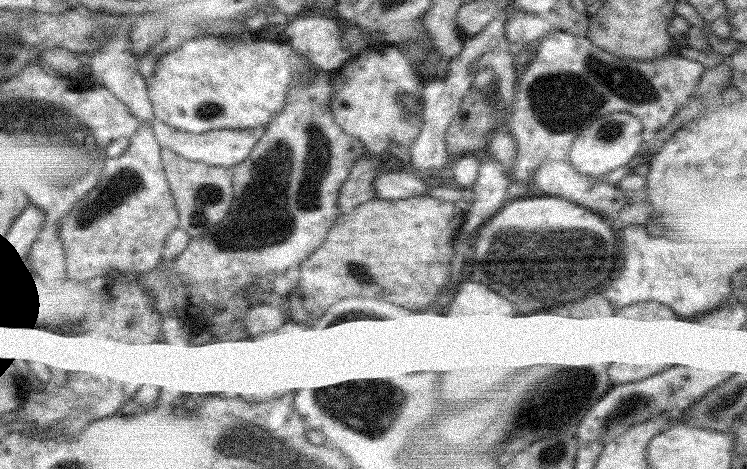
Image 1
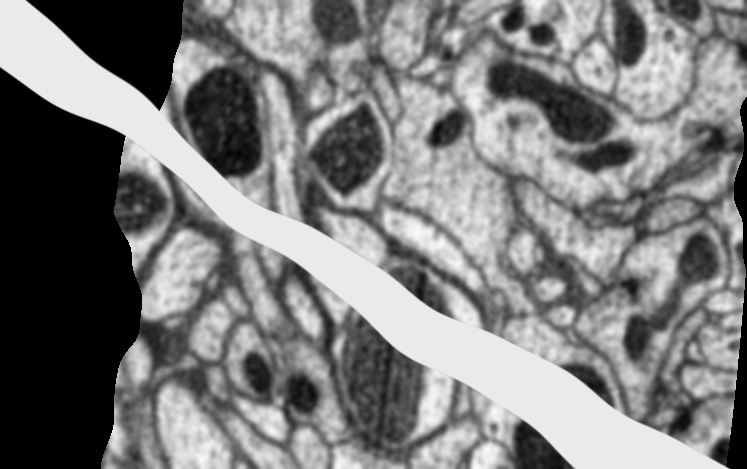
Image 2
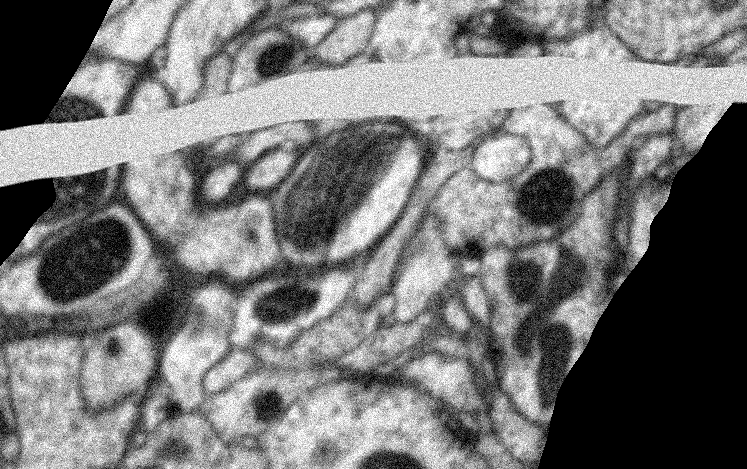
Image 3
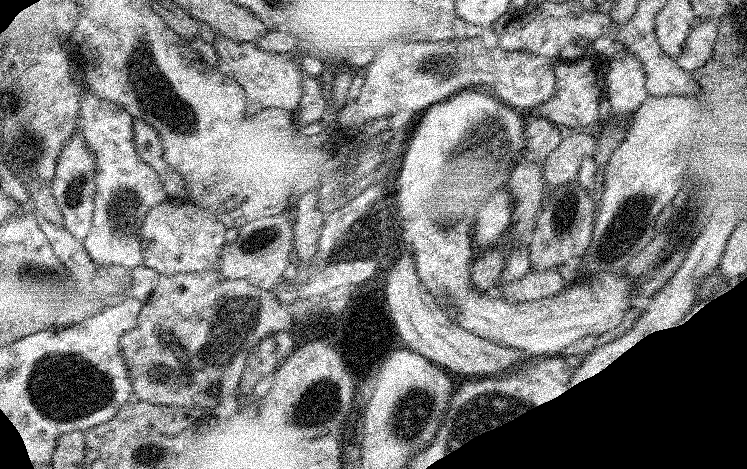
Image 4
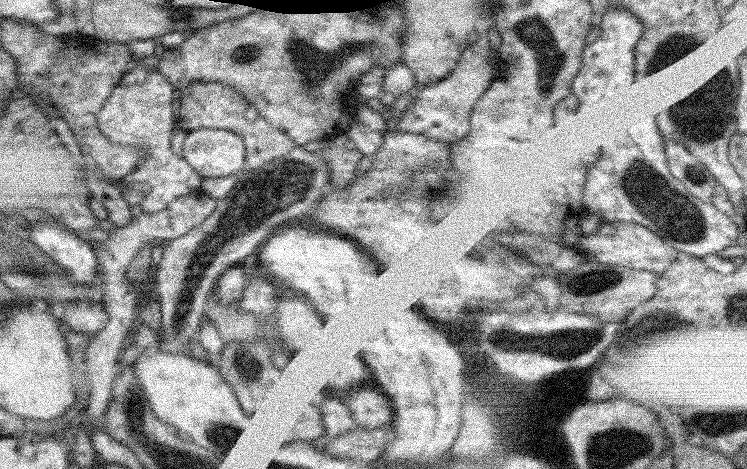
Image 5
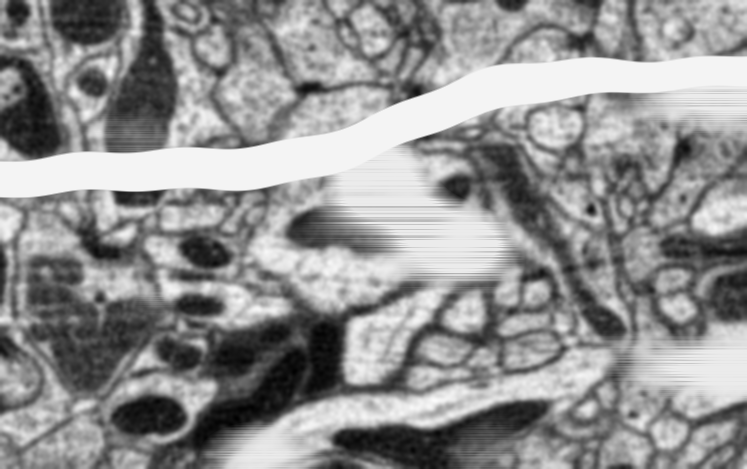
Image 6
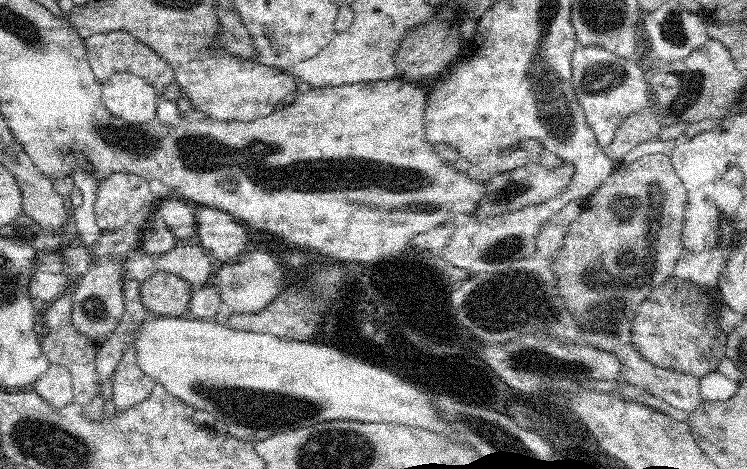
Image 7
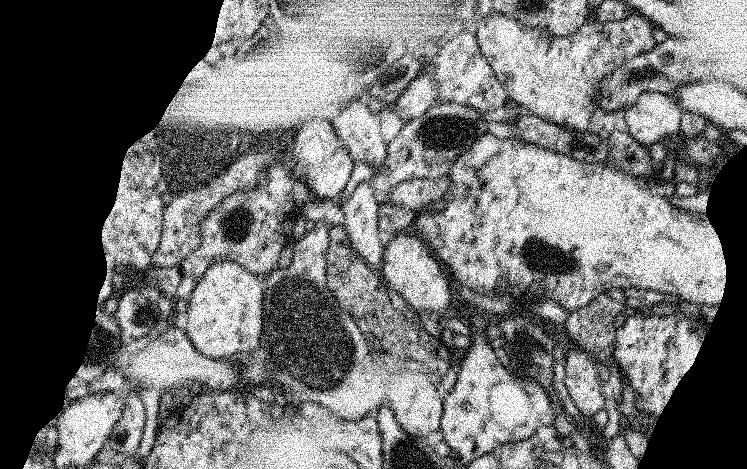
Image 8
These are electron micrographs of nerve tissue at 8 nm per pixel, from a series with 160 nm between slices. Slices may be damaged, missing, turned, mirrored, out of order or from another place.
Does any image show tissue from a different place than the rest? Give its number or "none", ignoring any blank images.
8

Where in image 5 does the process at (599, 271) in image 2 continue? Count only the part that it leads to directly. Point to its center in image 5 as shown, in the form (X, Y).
(441, 115)

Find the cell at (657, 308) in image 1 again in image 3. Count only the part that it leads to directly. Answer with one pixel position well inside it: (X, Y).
(350, 38)

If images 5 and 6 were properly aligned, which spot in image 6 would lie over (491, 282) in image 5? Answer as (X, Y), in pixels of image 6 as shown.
(310, 250)

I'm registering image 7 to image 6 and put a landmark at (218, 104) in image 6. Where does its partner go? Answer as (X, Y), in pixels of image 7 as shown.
(476, 92)

